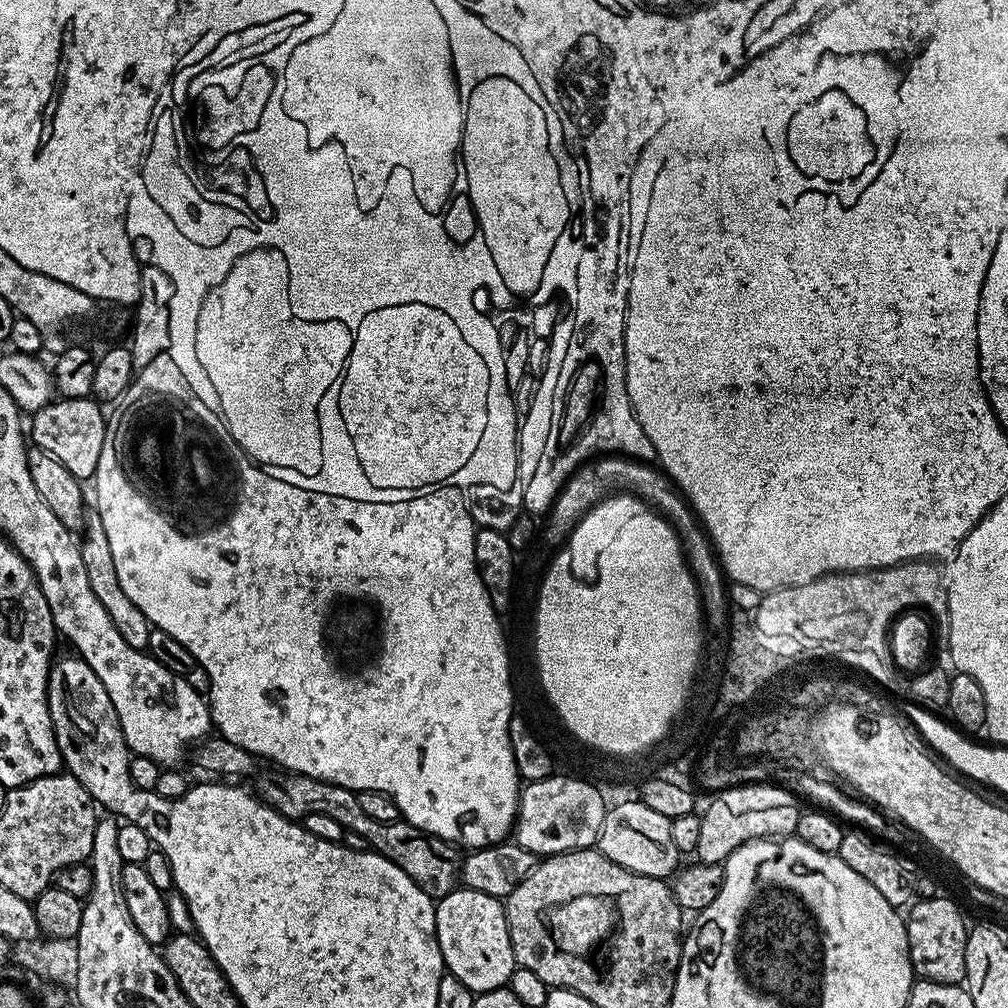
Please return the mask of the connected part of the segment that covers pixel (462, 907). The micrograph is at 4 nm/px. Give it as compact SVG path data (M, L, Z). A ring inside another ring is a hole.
M457 886L435 901L436 937L447 975L458 978L474 994L498 990L511 981L517 962L510 946L510 926L506 926L504 900Z

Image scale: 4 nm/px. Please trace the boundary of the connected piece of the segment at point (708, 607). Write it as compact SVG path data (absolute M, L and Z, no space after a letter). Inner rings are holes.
M615 454L605 455L595 463L588 462L576 469L569 476L568 481L560 487L560 493L546 513L542 524L542 534L550 543L560 546L567 541L568 535L576 529L576 523L585 516L595 504L599 504L609 494L623 494L636 496L643 500L649 508L660 513L671 524L680 538L684 549L684 558L692 577L696 580L696 588L700 592L702 611L707 623L716 628L724 628L728 624L728 588L729 581L720 566L720 558L716 555L711 540L708 538L704 525L700 523L695 512L692 511L687 500L678 491L675 484L664 475L659 467L648 462L630 460Z

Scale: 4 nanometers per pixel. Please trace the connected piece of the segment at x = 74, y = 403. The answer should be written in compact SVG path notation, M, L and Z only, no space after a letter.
M86 396L69 400L56 398L30 416L31 443L58 458L58 462L62 462L62 466L66 466L66 470L70 470L70 474L74 474L74 478L81 482L91 481L95 477L98 457L106 451L108 422L106 412L99 407L103 408L95 399Z

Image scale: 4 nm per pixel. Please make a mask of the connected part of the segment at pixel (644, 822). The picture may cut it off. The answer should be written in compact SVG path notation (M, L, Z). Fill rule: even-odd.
M627 798L605 811L602 830L598 834L595 847L606 858L610 858L610 862L634 874L664 880L671 877L682 864L682 854L678 846L674 846L674 837L670 834L671 825L672 821L666 818L666 814L650 810L650 806L646 806L641 800Z

